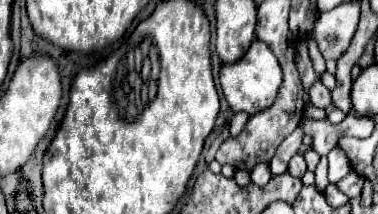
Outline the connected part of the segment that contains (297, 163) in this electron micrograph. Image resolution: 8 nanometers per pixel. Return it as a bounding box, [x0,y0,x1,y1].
[287,154,307,178]

